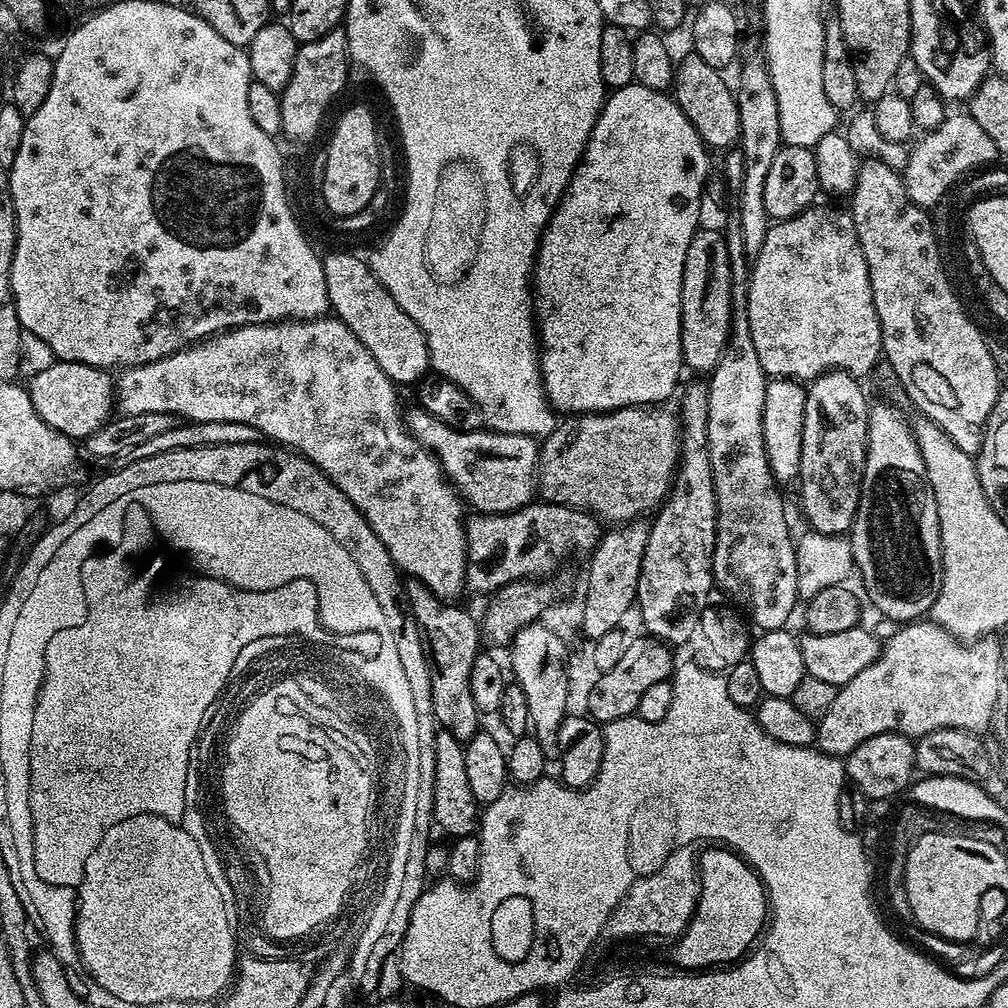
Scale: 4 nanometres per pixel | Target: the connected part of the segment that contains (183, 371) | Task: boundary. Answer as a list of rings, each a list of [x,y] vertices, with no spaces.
[[[329,314],[320,317],[319,320],[277,320],[275,324],[247,324],[241,328],[229,328],[215,336],[207,337],[199,342],[189,343],[187,348],[180,352],[170,354],[158,362],[150,362],[142,366],[125,368],[119,373],[114,384],[114,400],[119,411],[125,416],[130,414],[170,414],[181,421],[197,420],[198,422],[246,422],[246,426],[254,426],[254,430],[260,432],[261,437],[275,442],[293,452],[300,453],[310,463],[316,464],[350,502],[364,515],[370,530],[378,534],[382,546],[390,554],[390,558],[396,564],[397,569],[405,577],[414,579],[420,584],[427,586],[429,590],[442,601],[452,602],[456,595],[465,591],[466,585],[464,575],[468,565],[468,539],[464,533],[466,527],[466,515],[464,516],[465,501],[454,485],[445,476],[442,466],[436,460],[436,455],[428,448],[423,448],[417,440],[410,435],[408,427],[404,425],[404,412],[400,408],[400,400],[396,397],[397,385],[392,379],[374,362],[374,354],[354,338],[354,334],[335,315]]]

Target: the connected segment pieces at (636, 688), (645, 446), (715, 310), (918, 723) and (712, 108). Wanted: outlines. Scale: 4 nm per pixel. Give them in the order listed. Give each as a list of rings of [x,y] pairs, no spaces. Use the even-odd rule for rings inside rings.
[[[647,634],[641,636],[641,640],[633,639],[629,643],[626,654],[622,654],[614,670],[606,670],[595,677],[596,685],[588,692],[587,715],[601,725],[633,715],[638,701],[642,698],[642,693],[650,686],[655,686],[656,683],[669,679],[673,675],[673,649],[663,640],[657,640]]]
[[[637,406],[616,408],[612,412],[569,415],[561,419],[540,444],[539,495],[550,504],[564,504],[568,508],[591,512],[601,521],[609,520],[612,526],[651,517],[672,491],[680,467],[681,435],[677,413],[667,412],[664,406]]]
[[[699,229],[686,250],[686,266],[682,270],[682,306],[680,337],[684,368],[710,374],[718,366],[732,332],[732,267],[730,250],[723,231]]]
[[[908,622],[900,628],[887,641],[883,641],[880,649],[880,656],[872,662],[866,670],[862,670],[862,674],[856,674],[854,678],[850,678],[850,682],[839,685],[837,687],[837,697],[831,703],[830,710],[826,710],[826,714],[818,721],[816,725],[816,743],[815,747],[821,752],[825,752],[827,756],[839,756],[847,758],[858,746],[862,746],[862,742],[866,742],[866,738],[874,738],[874,734],[890,734],[897,732],[909,738],[919,738],[930,734],[934,730],[942,730],[943,728],[957,728],[958,730],[966,730],[967,732],[975,732],[984,734],[989,731],[992,715],[996,709],[998,702],[998,686],[1000,685],[1001,676],[1006,672],[1006,661],[1002,658],[1001,641],[996,638],[981,638],[971,641],[971,643],[957,640],[955,636],[951,636],[942,625],[935,622]]]
[[[688,54],[684,61],[674,68],[674,99],[677,106],[690,118],[694,130],[704,140],[709,149],[735,149],[740,138],[740,123],[738,122],[738,102],[733,85],[724,81],[725,73],[719,68],[702,62],[695,54]]]

